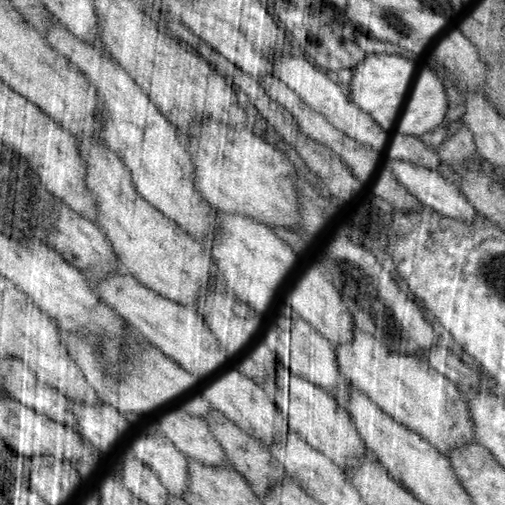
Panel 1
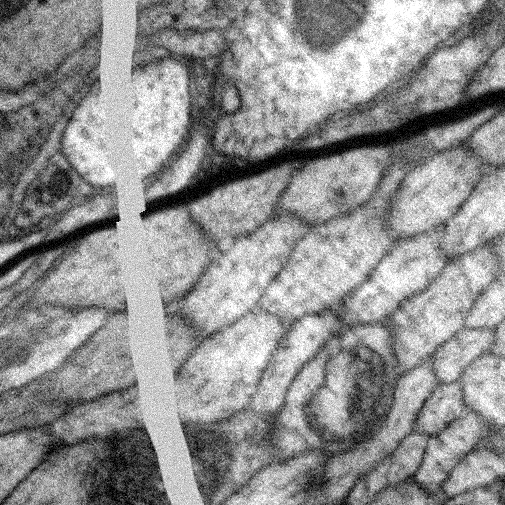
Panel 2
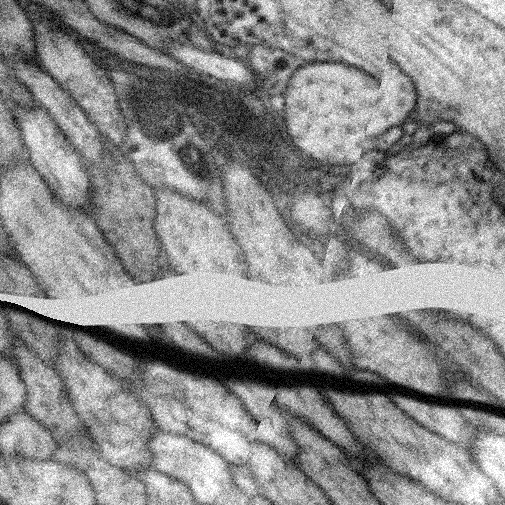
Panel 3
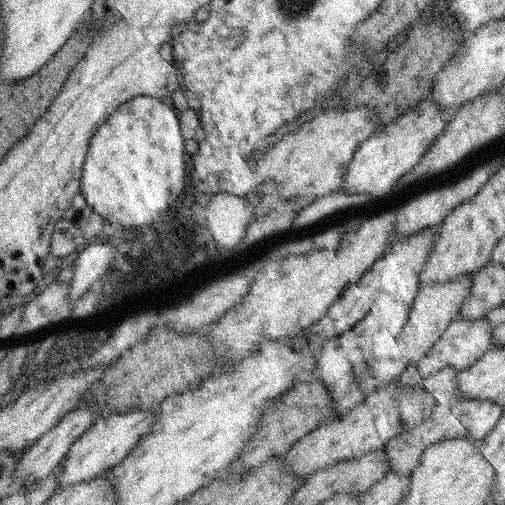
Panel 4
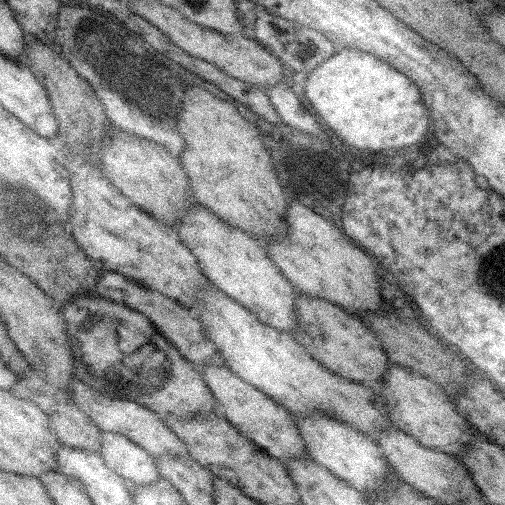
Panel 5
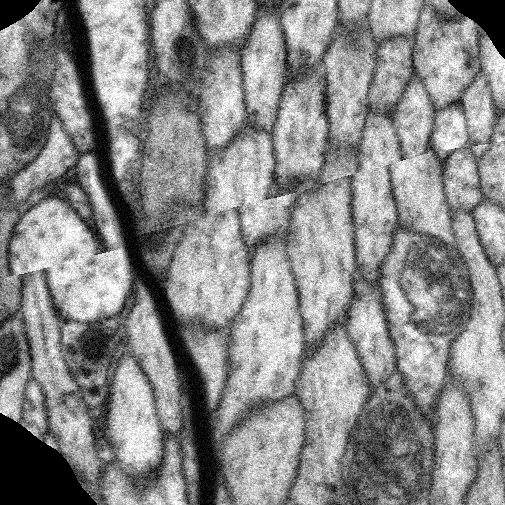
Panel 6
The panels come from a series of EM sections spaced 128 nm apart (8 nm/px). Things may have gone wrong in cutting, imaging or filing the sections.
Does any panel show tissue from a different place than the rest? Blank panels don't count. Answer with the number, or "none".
none

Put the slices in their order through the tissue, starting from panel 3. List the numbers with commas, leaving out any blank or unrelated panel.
3, 4, 5, 2, 6, 1

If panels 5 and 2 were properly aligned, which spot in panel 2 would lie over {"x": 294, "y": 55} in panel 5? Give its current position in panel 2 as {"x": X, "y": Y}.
{"x": 63, "y": 197}

